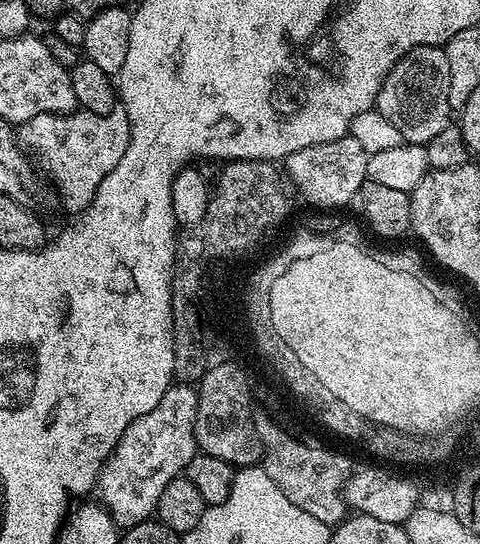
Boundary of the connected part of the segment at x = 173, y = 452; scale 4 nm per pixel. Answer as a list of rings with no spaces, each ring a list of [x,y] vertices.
[[[173,384],[165,392],[165,396],[161,396],[161,404],[157,404],[153,412],[147,412],[145,416],[133,420],[129,428],[125,428],[118,444],[115,445],[114,452],[104,462],[97,479],[97,494],[100,494],[100,501],[114,519],[116,526],[126,528],[148,521],[159,509],[161,492],[165,492],[170,482],[180,477],[186,471],[187,465],[194,460],[197,453],[195,417],[198,399],[199,391],[194,385]]]

